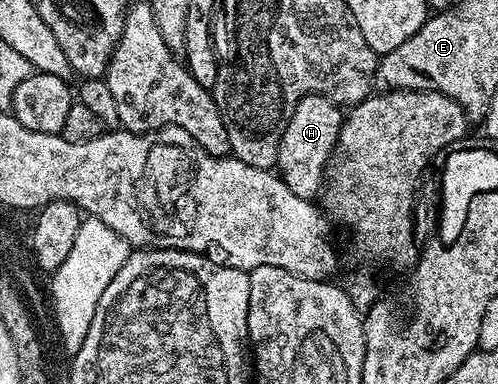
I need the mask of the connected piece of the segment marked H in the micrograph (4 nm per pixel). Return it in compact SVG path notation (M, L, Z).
M313 93L296 103L292 119L288 119L288 127L284 127L284 135L280 139L276 166L278 176L292 195L314 199L321 194L327 162L338 148L338 132L342 129L343 120L343 110L327 97Z

